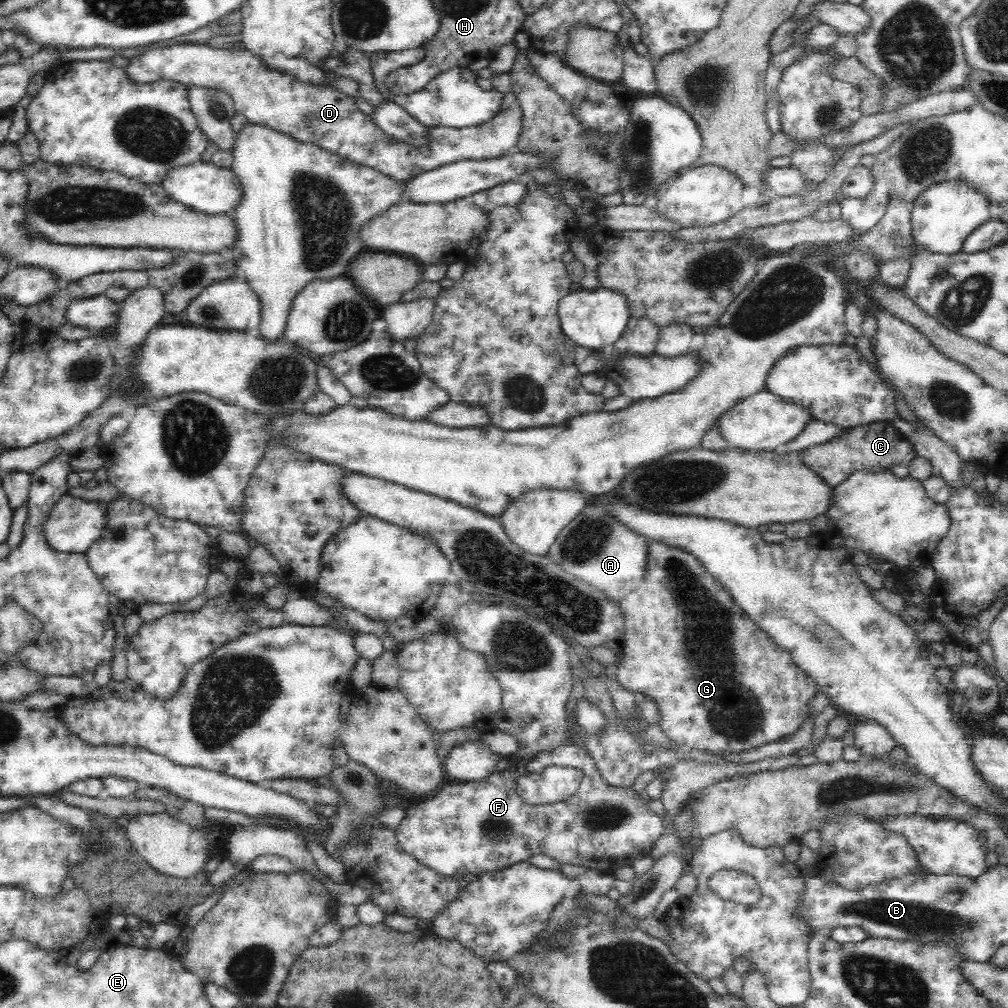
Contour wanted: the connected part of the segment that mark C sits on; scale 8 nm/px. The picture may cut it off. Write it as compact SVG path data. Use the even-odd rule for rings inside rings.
M890 421L872 422L844 429L838 438L832 437L828 442L812 445L810 448L799 451L800 460L832 489L846 482L848 476L852 476L853 472L858 472L860 469L881 471L892 468L894 464L911 468L915 456L912 443L908 442Z

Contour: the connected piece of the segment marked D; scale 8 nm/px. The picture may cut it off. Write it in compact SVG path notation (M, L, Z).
M198 42L174 44L152 48L134 56L124 69L132 82L146 84L168 79L186 87L224 91L232 97L235 112L246 116L247 122L269 126L298 142L312 143L396 181L412 180L418 174L464 159L475 161L504 156L512 146L516 146L522 130L520 101L512 91L508 91L503 95L498 114L488 122L466 129L428 127L430 144L412 146L380 129L370 116L358 109L354 97L323 84L300 82L287 72L270 70L261 58L246 49L218 50Z

